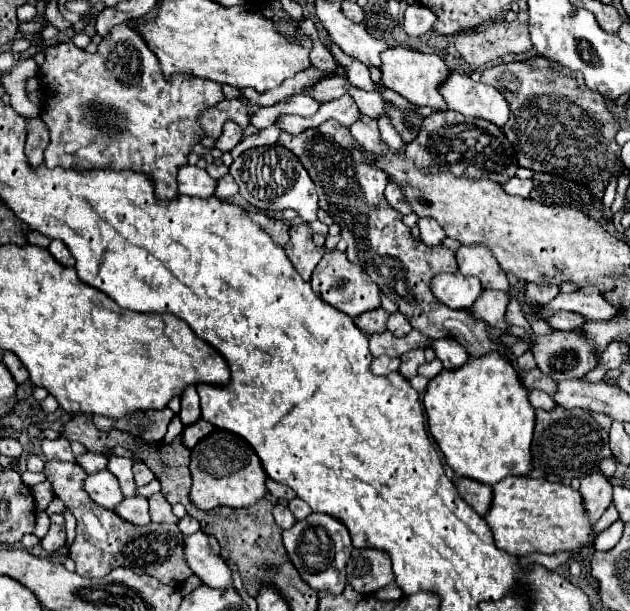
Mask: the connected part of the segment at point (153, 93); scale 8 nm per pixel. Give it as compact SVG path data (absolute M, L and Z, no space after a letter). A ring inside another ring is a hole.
M128 20L112 28L108 36L98 44L96 54L80 52L72 42L60 42L46 48L46 62L40 68L38 76L44 84L44 108L42 120L50 128L50 144L44 152L46 168L68 168L68 170L134 170L144 172L154 182L154 194L160 200L178 198L176 190L176 170L186 164L186 156L192 146L200 142L202 132L196 124L196 118L202 110L224 100L222 88L218 82L200 78L192 80L186 74L176 74L166 78L158 58L142 38L138 30ZM76 142L78 150L74 154L66 152L66 144Z

